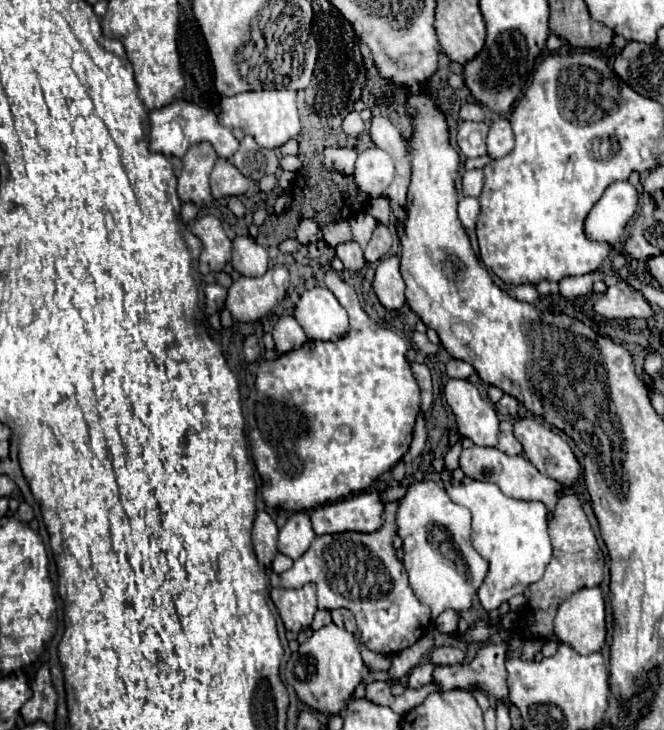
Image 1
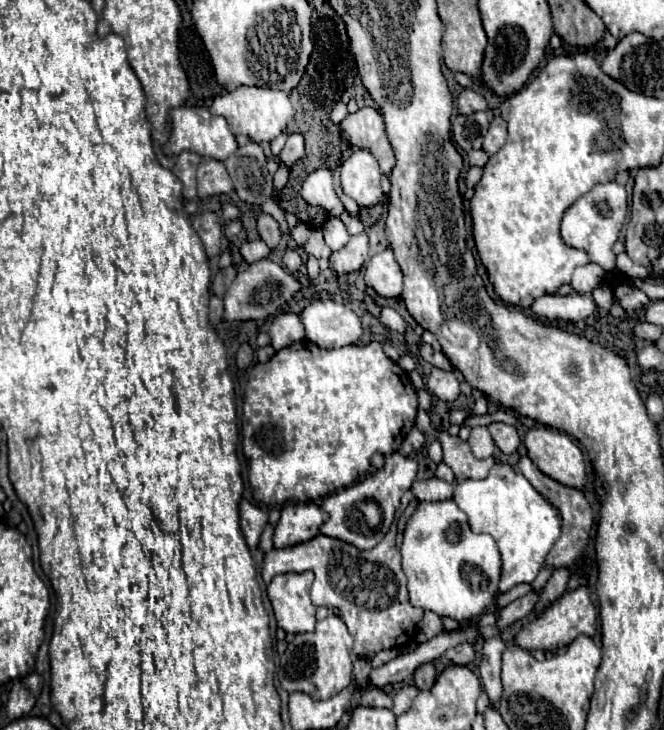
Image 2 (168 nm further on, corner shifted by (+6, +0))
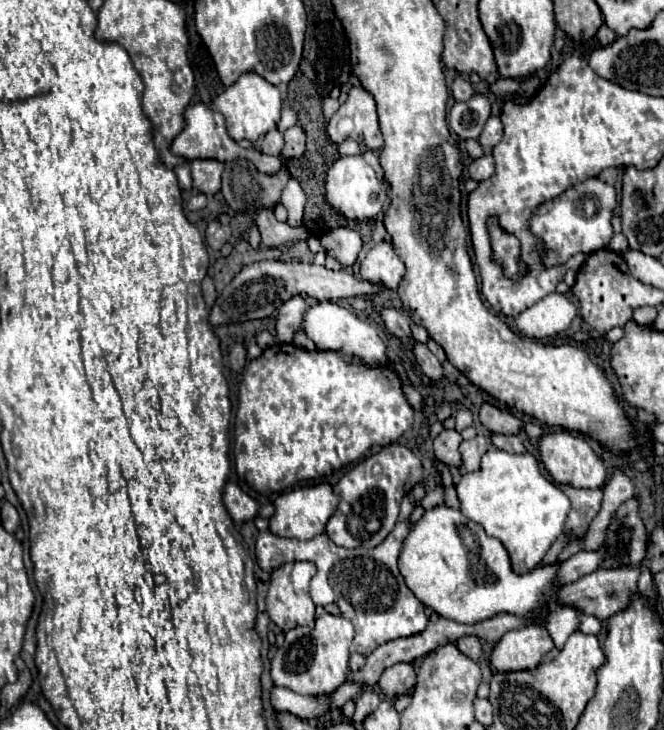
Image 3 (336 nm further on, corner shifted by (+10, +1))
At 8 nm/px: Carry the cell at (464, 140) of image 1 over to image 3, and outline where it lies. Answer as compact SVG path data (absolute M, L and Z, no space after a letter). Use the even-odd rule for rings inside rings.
M475 95L465 103L455 103L449 113L449 125L459 135L459 139L477 139L489 119L491 103L485 95Z

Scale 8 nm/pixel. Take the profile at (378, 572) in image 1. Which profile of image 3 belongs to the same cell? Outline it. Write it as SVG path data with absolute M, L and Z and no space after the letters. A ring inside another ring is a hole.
M405 497L401 503L401 515L395 529L387 535L387 539L377 545L373 551L365 549L345 549L337 547L325 533L309 539L283 539L273 535L271 531L259 533L257 539L257 563L263 571L273 571L287 561L309 561L317 567L315 577L311 579L311 599L315 605L335 603L341 609L341 615L349 619L355 627L355 639L351 643L351 651L357 651L369 657L379 645L421 633L427 625L427 617L423 613L423 603L407 589L399 569L397 557L405 535L409 533L407 517L413 509L413 503Z

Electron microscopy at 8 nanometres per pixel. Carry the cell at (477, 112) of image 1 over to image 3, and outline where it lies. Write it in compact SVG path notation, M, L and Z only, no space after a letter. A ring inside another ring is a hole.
M455 77L453 85L451 85L451 93L455 97L455 101L469 101L475 95L475 89L471 87L471 83L463 77Z

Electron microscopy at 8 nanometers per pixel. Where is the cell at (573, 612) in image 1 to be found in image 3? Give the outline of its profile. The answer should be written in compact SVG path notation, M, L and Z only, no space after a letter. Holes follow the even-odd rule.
M531 623L523 629L509 631L491 651L493 671L521 671L537 667L541 657L553 649L553 639L545 625Z

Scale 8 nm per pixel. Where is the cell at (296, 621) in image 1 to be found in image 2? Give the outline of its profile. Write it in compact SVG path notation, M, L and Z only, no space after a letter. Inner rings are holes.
M289 572L275 576L267 586L277 626L289 634L313 632L315 628L315 606L309 598L311 584L313 572Z

